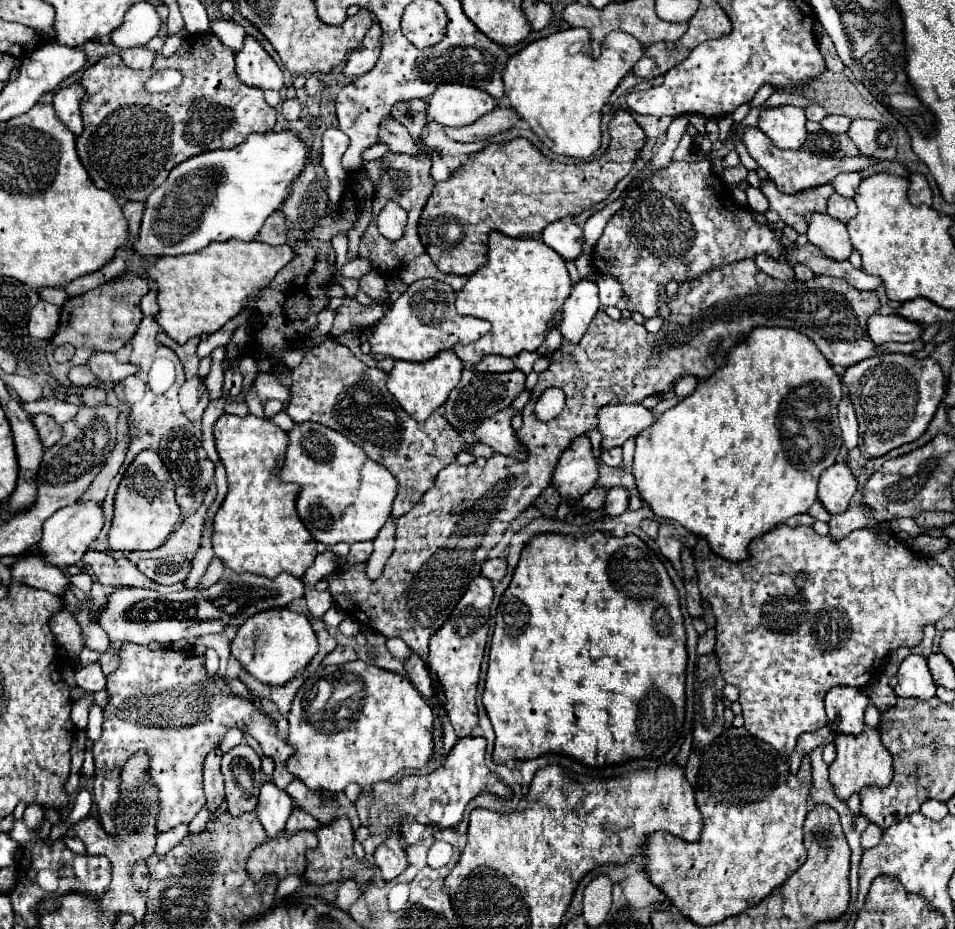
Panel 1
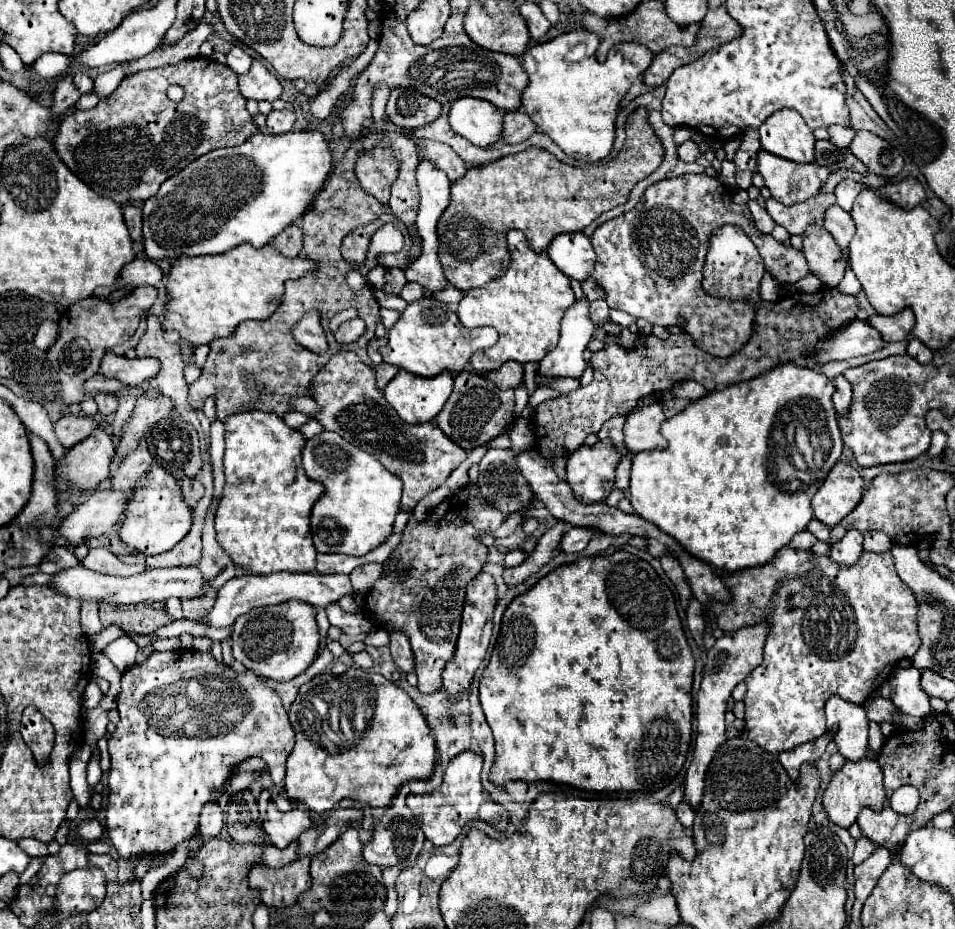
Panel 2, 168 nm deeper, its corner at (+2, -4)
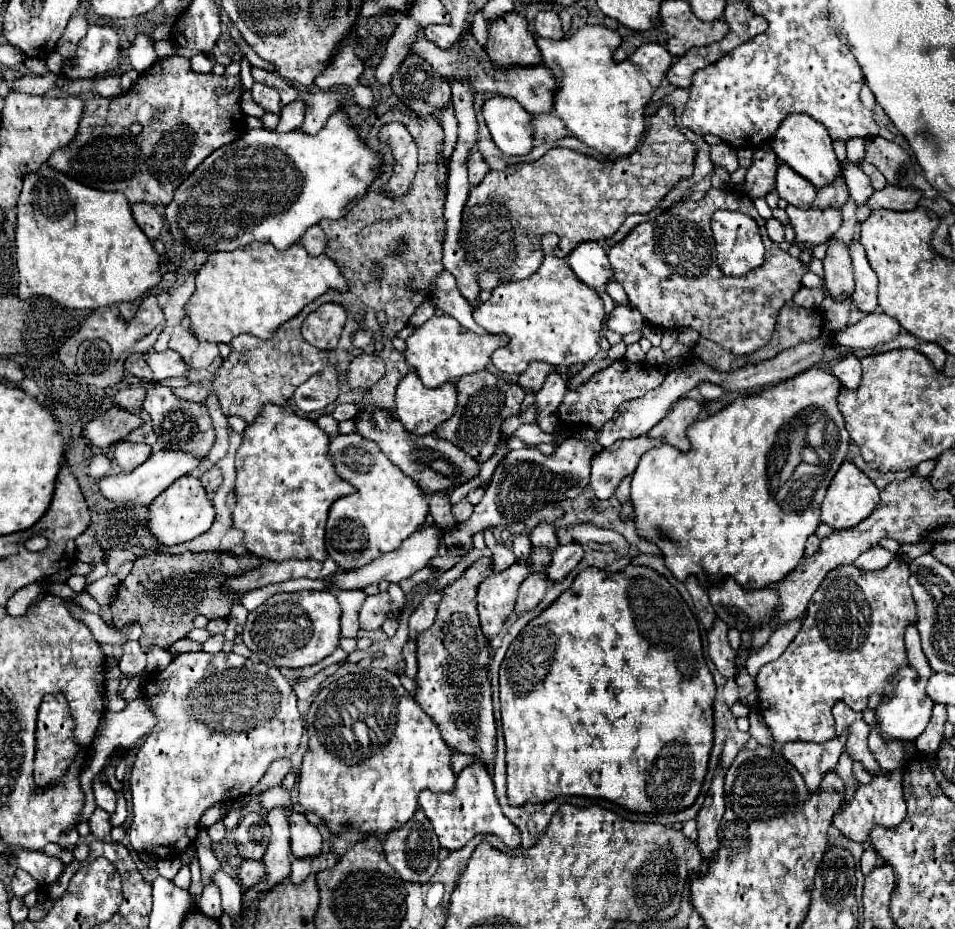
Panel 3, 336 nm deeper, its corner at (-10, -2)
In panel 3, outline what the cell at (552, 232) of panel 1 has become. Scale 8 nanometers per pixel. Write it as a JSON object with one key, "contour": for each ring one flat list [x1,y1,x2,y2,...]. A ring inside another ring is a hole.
{"contour":[[597,242,577,244,577,248,573,248,573,252,567,256,567,264,575,276,593,290,605,286,613,278,607,254]]}

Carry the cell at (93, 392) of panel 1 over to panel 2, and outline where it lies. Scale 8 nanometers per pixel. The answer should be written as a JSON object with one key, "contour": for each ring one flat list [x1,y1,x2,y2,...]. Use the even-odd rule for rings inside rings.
{"contour":[[101,392,101,394,95,396,95,402,97,402,99,412,101,412,103,416,109,416,109,414,113,414,113,412,117,410,117,396,113,396,113,394]]}

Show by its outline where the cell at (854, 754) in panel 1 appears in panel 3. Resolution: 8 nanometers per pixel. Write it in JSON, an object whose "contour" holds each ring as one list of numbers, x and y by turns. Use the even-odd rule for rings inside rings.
{"contour":[[887,772,887,774,871,774,871,782,859,784,857,790,853,792,853,800,845,802,841,806,841,812,833,818,833,824,851,840,855,842,865,842,869,838,869,832,875,824,881,826,897,826,905,818,907,806,903,800,903,788,901,788,901,772]]}

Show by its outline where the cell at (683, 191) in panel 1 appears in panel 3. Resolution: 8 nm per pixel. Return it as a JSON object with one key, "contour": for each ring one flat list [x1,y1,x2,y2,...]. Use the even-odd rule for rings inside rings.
{"contour":[[711,188,707,192,707,196,699,202,681,198,671,208,661,212,655,220,637,224,621,242,617,242,609,248,607,256,609,256,611,268,613,268,613,278,625,288,625,292,629,296,629,304,633,308,637,308,647,318,649,324,659,326,663,330,693,328,703,338,709,338,709,340,721,344,725,350,733,352,737,356,753,354,769,342,773,328,775,328,775,320,779,316,779,310,801,288,801,278,809,272,807,264,803,264,799,258,793,258,789,252,781,250,779,244,769,240,769,236,765,232,765,220,757,214,753,200,749,200,749,196,745,196,743,190,729,190,729,188,725,188,725,190],[717,210,743,212,743,214,751,216,753,220,757,220,757,224,761,228,763,242,765,242,765,262,761,268,751,270,743,278,727,278,721,274,721,270,715,262,707,262,707,254,711,256,715,250,713,234,711,234,711,216]]}

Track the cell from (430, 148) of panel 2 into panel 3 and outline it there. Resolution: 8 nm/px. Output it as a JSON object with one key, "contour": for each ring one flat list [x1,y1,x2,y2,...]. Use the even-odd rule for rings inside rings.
{"contour":[[473,148,473,152,469,152,467,170,469,170,469,182,471,182,471,186,477,186,477,184,483,180,485,172,489,170,489,166,487,166,485,160,483,160,483,156,481,156,479,150,475,150,475,148]]}

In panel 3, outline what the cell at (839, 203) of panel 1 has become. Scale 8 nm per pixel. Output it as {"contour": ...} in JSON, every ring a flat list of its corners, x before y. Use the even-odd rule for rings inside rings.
{"contour":[[851,240,849,250,853,258,853,270,855,270,853,304,857,304,859,310,863,312,873,312,877,308,877,274,873,272,865,256,865,248,859,240]]}

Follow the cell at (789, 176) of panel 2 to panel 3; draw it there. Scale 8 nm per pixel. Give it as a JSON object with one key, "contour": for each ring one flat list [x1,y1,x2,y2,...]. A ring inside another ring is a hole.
{"contour":[[783,162,777,168,777,192,783,200,787,200,789,204,803,208,803,210,813,206,813,200,817,196,817,188,813,188,813,184,809,184,809,180,805,180,801,174,793,172]]}

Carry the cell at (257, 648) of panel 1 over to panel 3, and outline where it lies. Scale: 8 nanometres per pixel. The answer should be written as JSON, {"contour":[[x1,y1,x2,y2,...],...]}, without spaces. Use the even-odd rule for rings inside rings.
{"contour":[[301,590,291,594,275,594,259,608,249,612,243,642,255,652,261,662,277,668,305,668,321,662,339,644,341,608,333,592]]}

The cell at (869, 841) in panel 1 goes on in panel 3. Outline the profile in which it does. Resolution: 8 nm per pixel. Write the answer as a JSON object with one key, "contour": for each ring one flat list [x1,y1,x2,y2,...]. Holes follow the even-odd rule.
{"contour":[[873,848,865,850,863,856,861,856,861,870,863,870,863,874,869,874,877,864,879,864,879,858,877,858,875,850]]}

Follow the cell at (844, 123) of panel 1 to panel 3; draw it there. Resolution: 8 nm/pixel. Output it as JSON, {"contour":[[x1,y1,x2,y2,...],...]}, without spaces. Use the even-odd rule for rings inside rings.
{"contour":[[861,138,847,140,847,158,849,160,859,162,859,160,863,160,863,154,865,154,865,140,861,140]]}

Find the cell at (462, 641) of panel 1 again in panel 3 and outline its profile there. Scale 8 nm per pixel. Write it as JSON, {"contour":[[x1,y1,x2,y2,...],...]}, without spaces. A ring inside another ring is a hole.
{"contour":[[533,548,531,556,525,560,525,562,515,562,511,564,509,568,501,570,501,572,495,572,493,576,485,578,481,584,479,584,479,592,477,592,477,610,479,610,479,620,481,620,481,630,485,632,485,640,491,642,503,628,505,620,509,618,509,614,513,612,515,608,515,600,517,600,517,588,519,584,523,582,523,578,527,576,529,570,543,570,551,560,551,554,547,550,537,550]]}

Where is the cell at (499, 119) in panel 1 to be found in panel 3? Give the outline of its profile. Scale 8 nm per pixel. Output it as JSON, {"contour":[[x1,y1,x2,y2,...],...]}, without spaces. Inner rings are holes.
{"contour":[[537,114,533,116,533,138,535,144,543,144,543,142,555,142,563,136,567,136,569,130,565,128,565,124,553,114]]}

